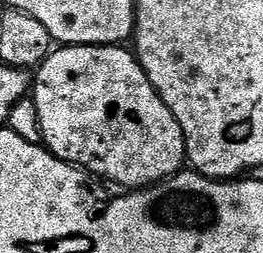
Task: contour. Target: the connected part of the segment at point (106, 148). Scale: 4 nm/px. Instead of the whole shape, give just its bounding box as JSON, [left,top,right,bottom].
[31,44,187,191]

